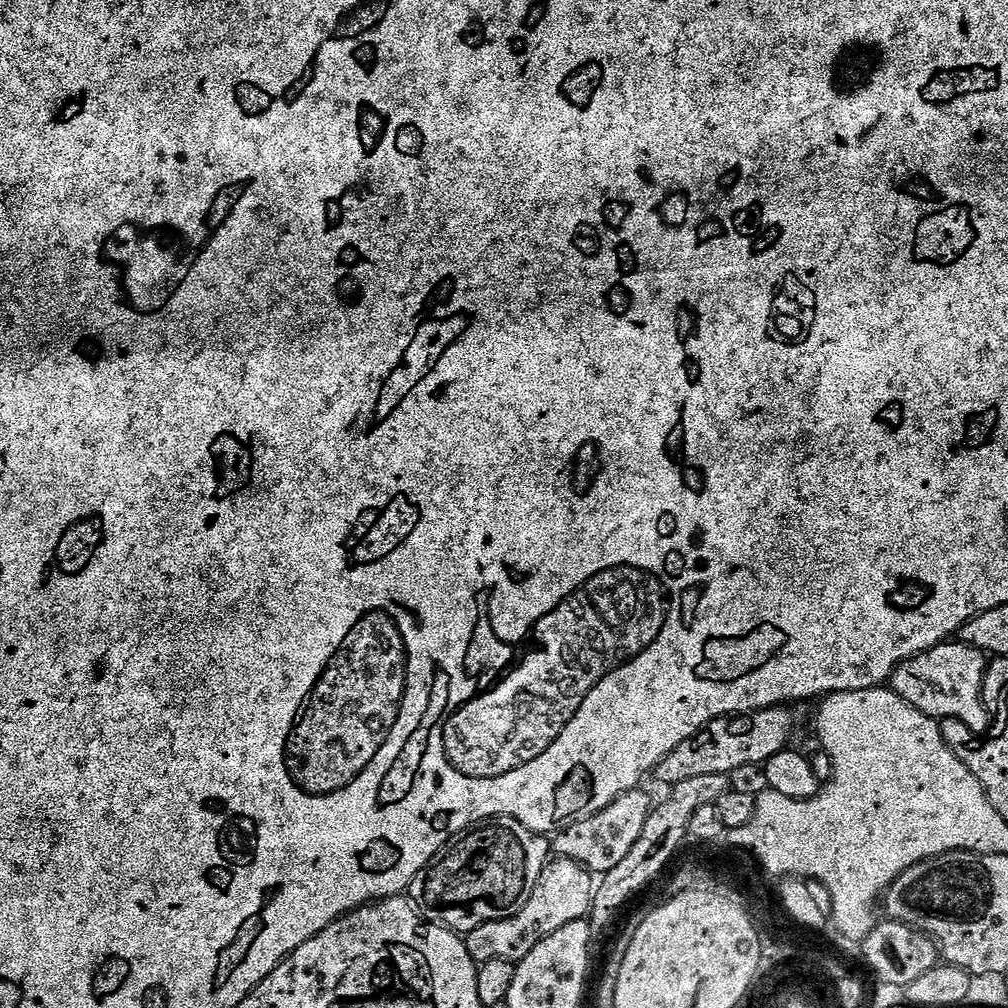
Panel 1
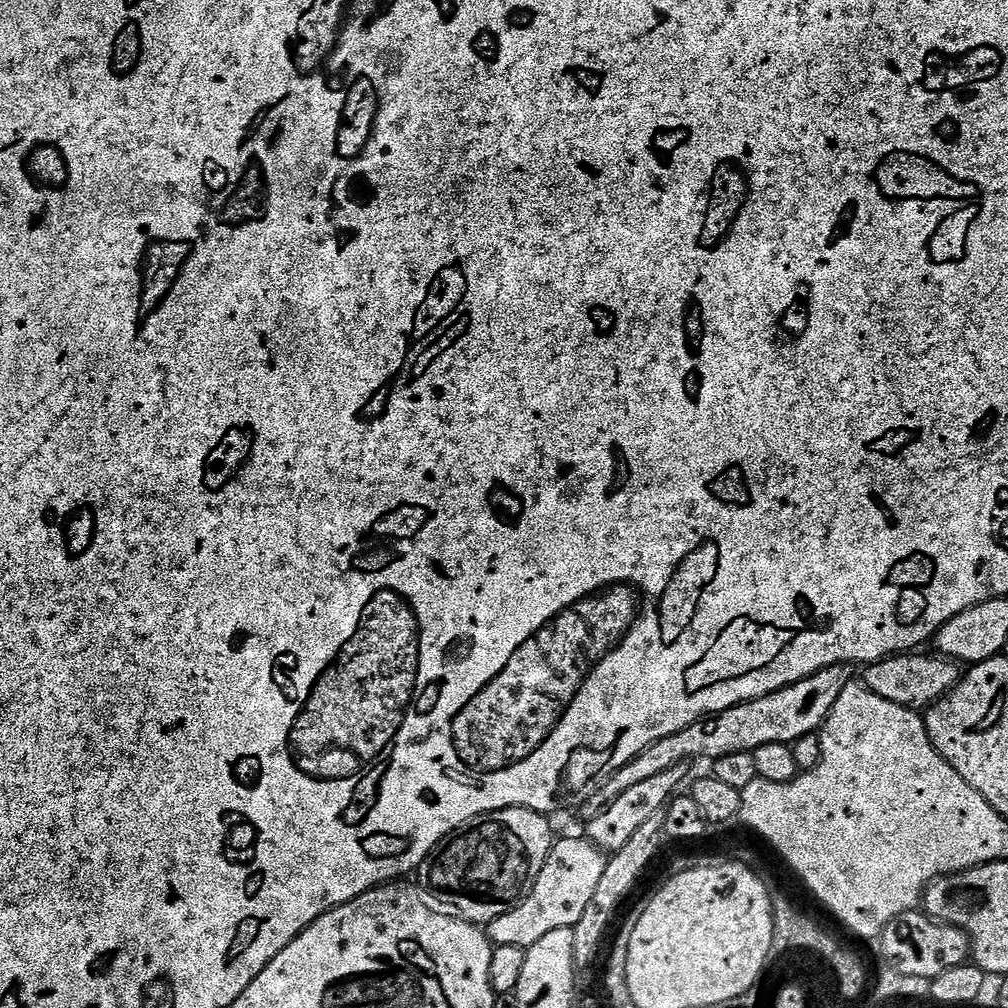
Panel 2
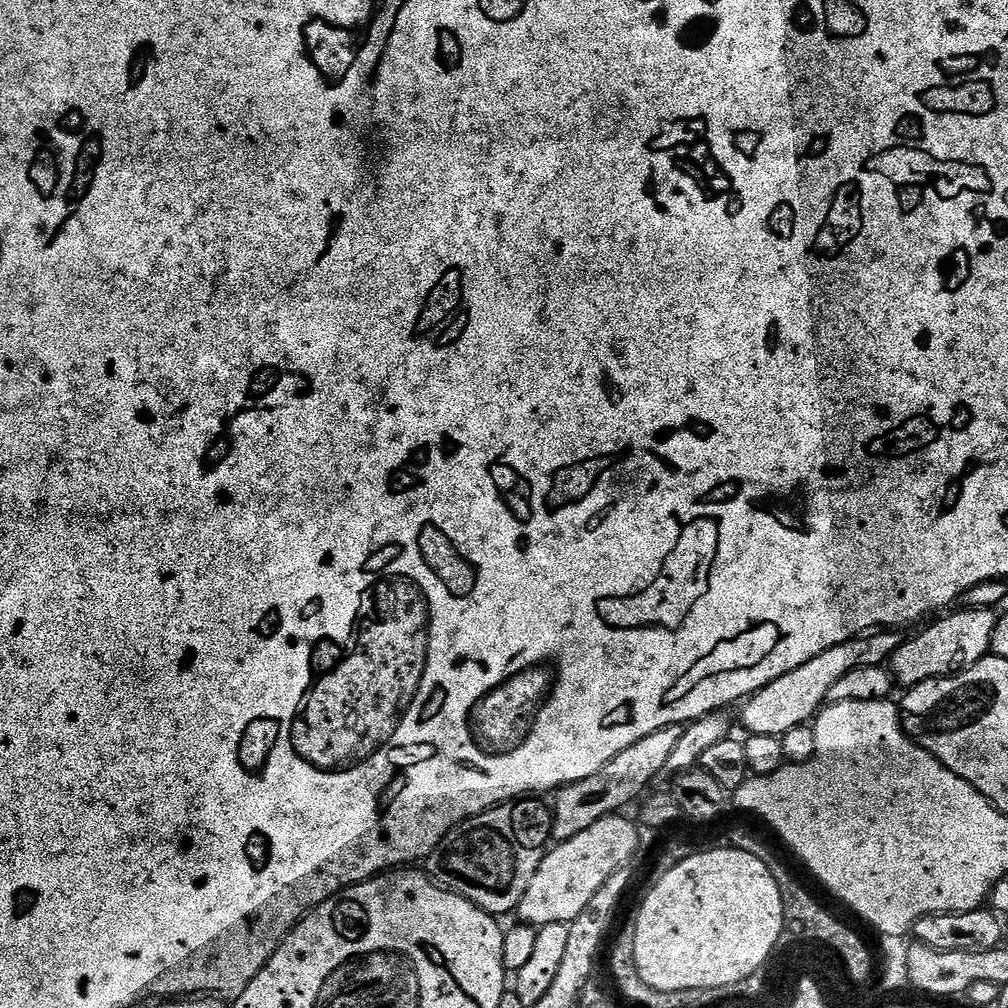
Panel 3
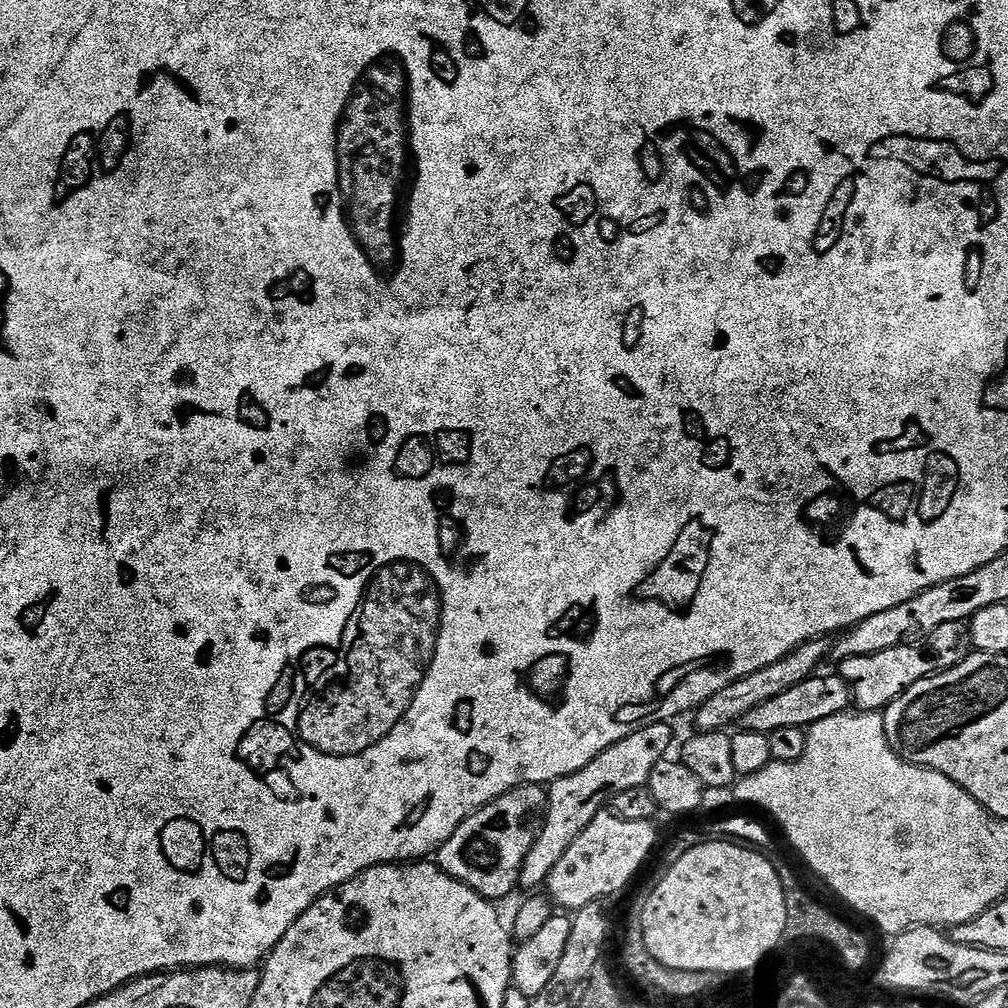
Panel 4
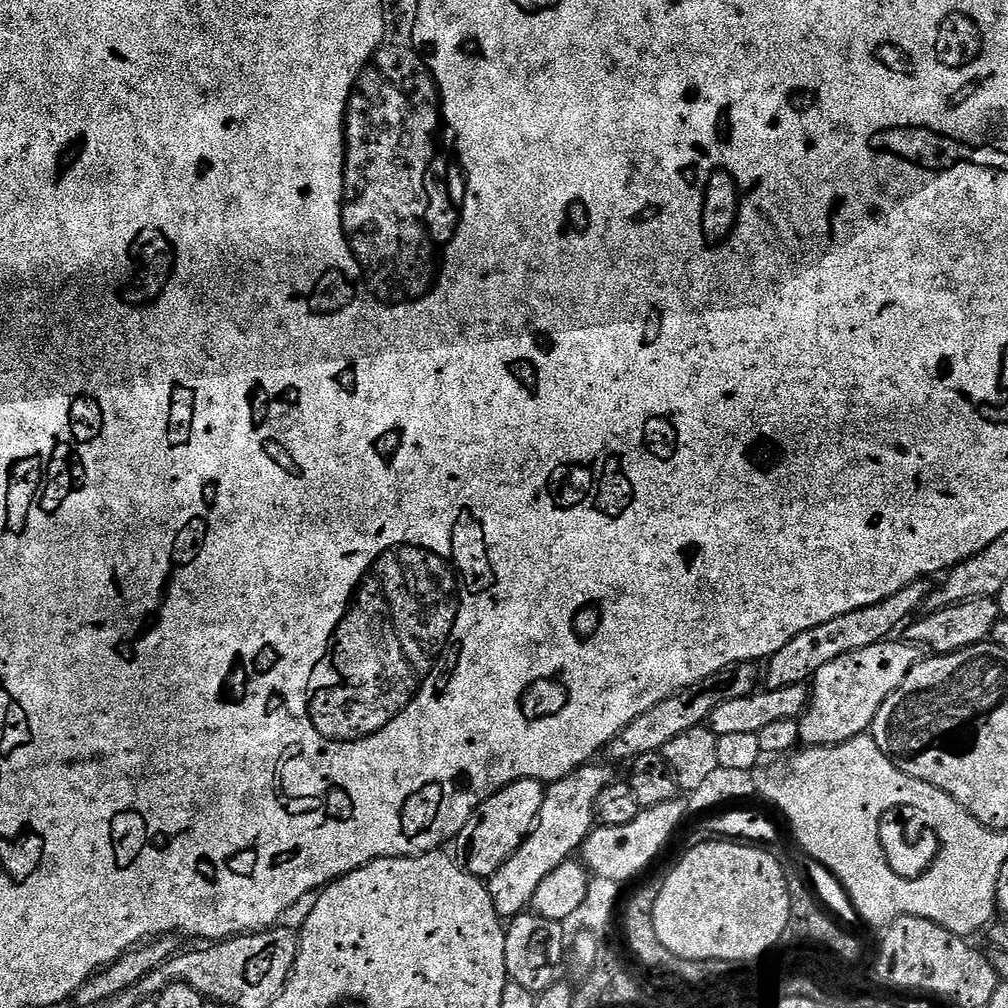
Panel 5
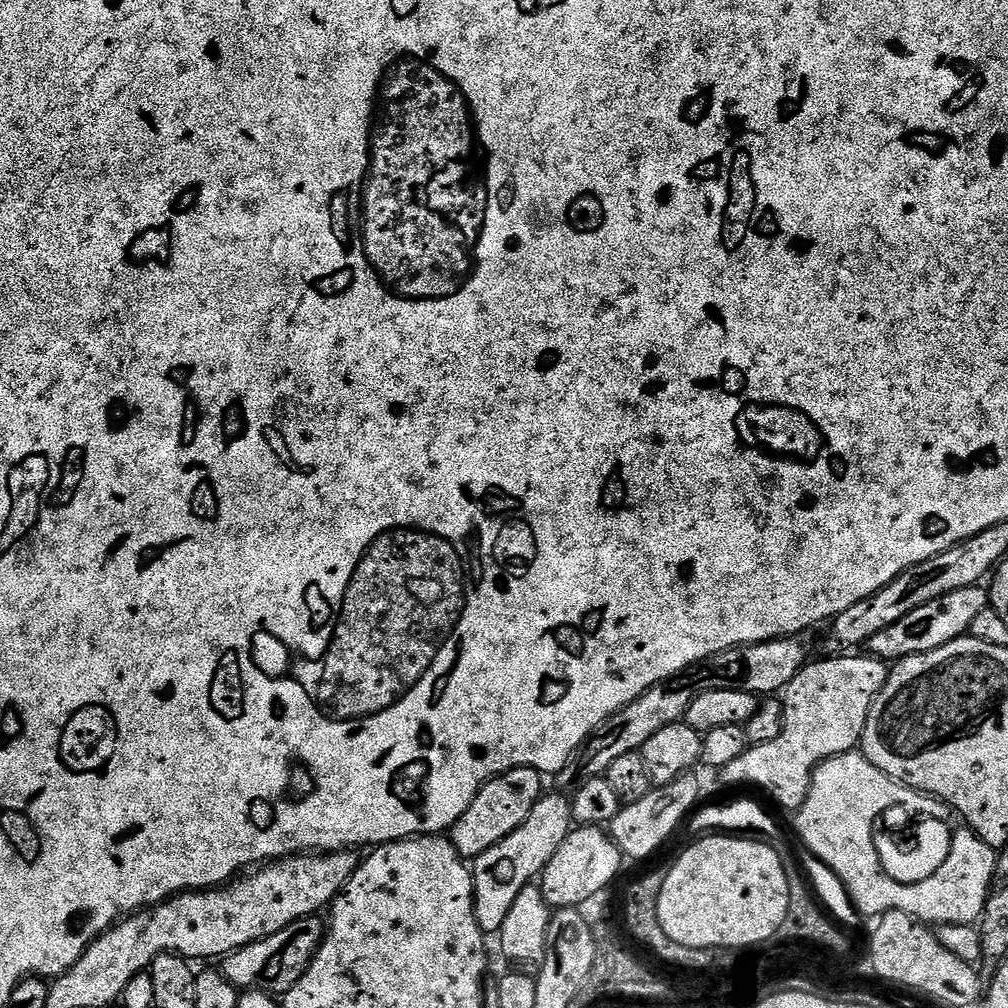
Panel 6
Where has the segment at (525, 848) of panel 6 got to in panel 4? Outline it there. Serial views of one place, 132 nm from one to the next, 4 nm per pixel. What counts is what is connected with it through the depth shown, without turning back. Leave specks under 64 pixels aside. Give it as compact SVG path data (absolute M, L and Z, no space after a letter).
M671 723L651 724L602 750L598 758L594 758L582 770L578 770L569 776L563 776L553 780L547 785L548 790L548 813L544 819L542 830L530 846L530 854L526 854L526 862L522 862L520 871L519 887L536 888L547 881L550 870L566 854L570 842L594 822L599 812L605 811L606 806L611 805L612 799L622 790L634 790L647 785L650 778L650 770L658 766L669 755L672 748L672 727Z

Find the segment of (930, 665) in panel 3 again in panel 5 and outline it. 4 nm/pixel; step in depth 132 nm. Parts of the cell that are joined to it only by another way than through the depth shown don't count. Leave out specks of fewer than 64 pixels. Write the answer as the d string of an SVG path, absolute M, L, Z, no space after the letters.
M889 638L866 650L854 650L826 662L810 681L810 695L804 715L799 717L800 741L804 746L825 748L827 744L841 744L871 729L882 702L902 686L902 678L922 658L921 649L903 639Z

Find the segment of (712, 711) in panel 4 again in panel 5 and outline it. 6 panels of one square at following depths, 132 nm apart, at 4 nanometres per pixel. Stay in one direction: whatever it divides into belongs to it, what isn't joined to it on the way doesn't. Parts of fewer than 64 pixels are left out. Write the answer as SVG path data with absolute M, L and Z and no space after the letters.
M931 579L915 580L910 582L910 586L898 590L898 594L890 594L890 598L886 598L882 602L874 602L874 606L862 606L858 610L850 610L850 614L838 614L838 618L830 618L830 622L822 622L822 626L813 626L811 630L802 630L802 634L790 638L790 642L786 642L786 646L782 646L782 650L778 650L768 657L766 661L768 669L765 672L763 669L762 672L763 687L770 690L782 690L782 686L808 684L812 677L818 674L818 670L822 670L822 666L826 666L826 662L834 662L834 658L842 658L842 654L850 654L854 650L866 650L866 646L874 646L878 642L889 639L895 633L892 631L900 623L903 625L909 617L920 610L918 609L920 604L922 606L927 601L933 587Z

